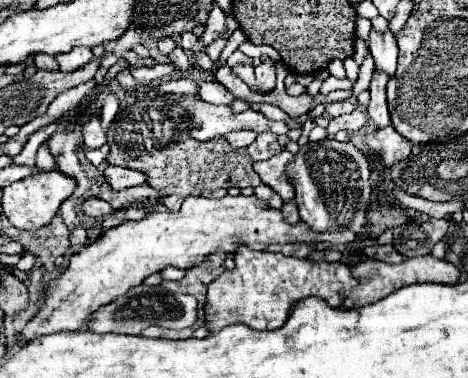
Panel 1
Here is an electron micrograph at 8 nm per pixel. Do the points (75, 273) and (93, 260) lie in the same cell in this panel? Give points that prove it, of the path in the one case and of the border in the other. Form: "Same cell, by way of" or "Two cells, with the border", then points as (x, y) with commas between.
Same cell, by way of (87, 270)

